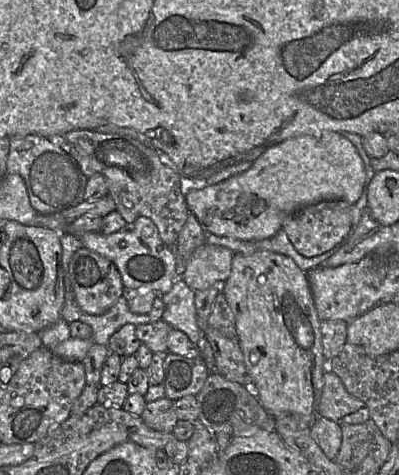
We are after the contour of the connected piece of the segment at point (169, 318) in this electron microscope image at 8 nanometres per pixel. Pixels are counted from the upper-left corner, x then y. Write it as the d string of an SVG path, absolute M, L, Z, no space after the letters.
M175 279L171 290L160 295L165 305L162 320L185 333L196 344L204 332L197 324L195 291L182 279Z

